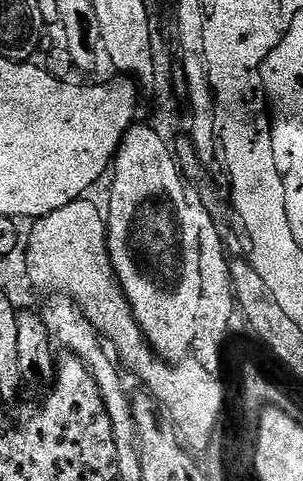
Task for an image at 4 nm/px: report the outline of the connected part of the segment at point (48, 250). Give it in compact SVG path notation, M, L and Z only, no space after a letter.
M88 199L75 200L33 223L35 226L24 248L32 285L37 291L56 290L73 299L100 336L105 341L111 340L110 348L119 367L129 368L149 388L145 389L176 425L183 443L192 450L205 450L212 443L211 436L221 427L224 384L199 358L185 358L179 362L164 360L148 345L115 277L108 252L105 215L101 207L99 210Z

